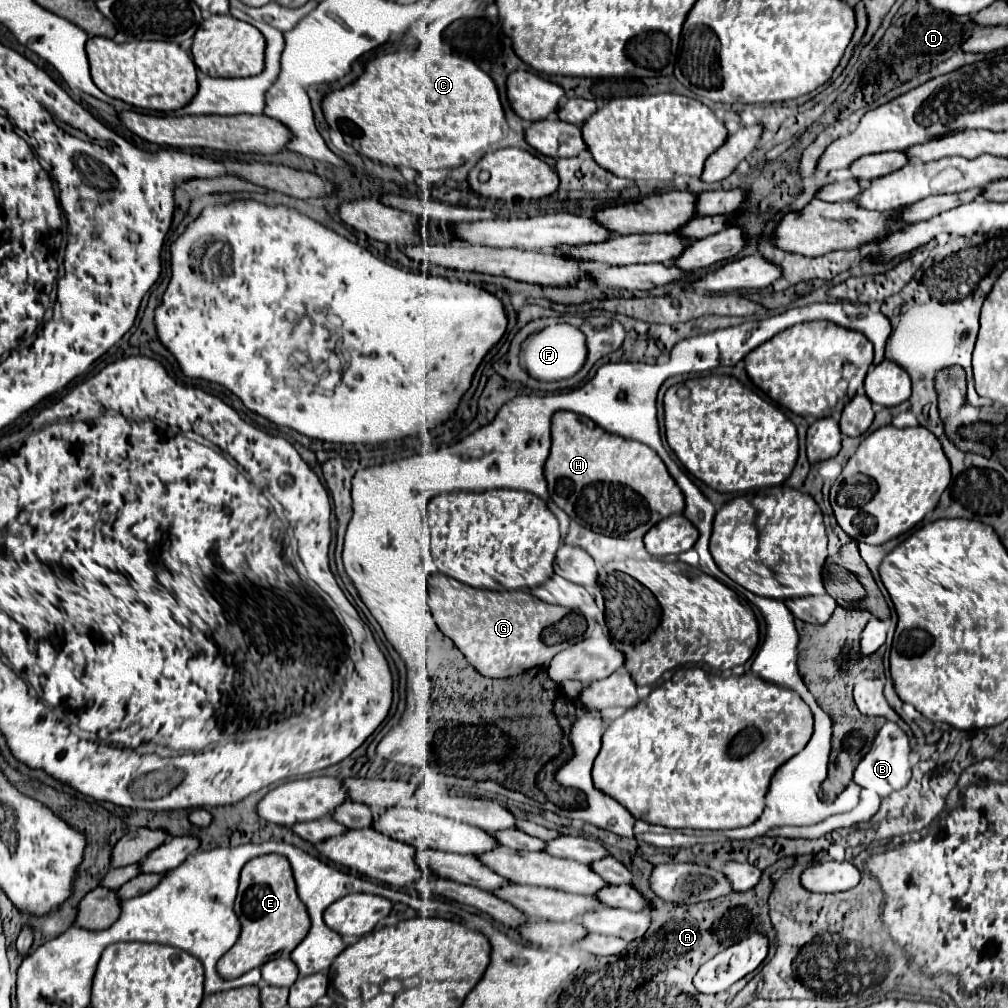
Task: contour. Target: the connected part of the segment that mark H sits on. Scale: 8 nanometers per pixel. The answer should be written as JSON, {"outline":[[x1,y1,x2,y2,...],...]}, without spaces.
{"outline":[[557,411,553,415,551,441,553,441,551,455,545,463,545,479,549,485,549,495,555,501,555,505,565,509,567,515,579,525,609,537,637,539,643,537,655,523,659,523,661,517,683,513,685,501,681,489,669,475,665,463,651,447,639,441,629,441,613,433,607,433,591,419,569,411]]}

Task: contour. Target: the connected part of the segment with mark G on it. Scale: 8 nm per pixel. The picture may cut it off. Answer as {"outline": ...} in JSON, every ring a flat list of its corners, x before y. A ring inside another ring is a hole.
{"outline":[[443,573,429,575,427,595,439,631,449,637,465,655,467,663,485,677,511,677,531,667,547,665,549,647,543,643,541,633,553,625,553,609,555,623,569,613,565,607,539,601,529,591,475,589]]}

